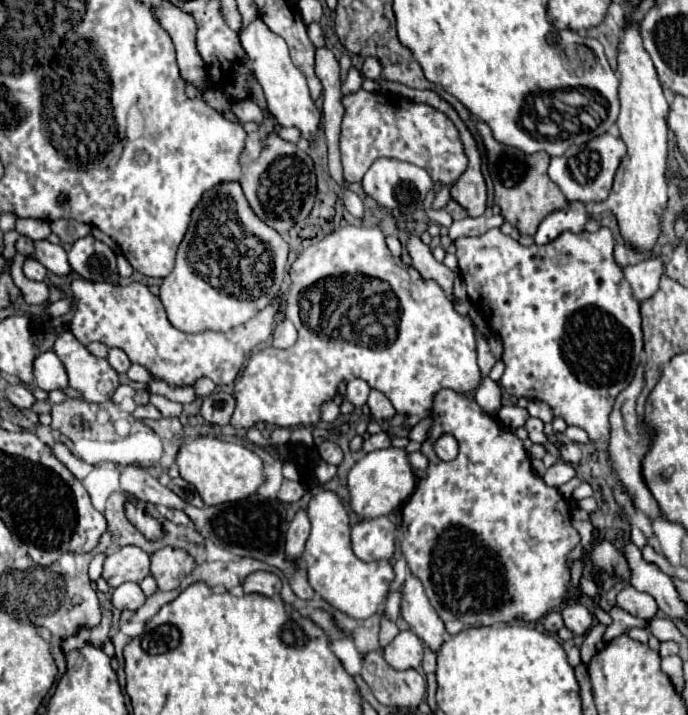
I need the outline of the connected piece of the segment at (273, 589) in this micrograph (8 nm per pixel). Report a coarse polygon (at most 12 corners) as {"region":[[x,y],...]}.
{"region":[[253,572],[245,594],[277,596],[281,580],[271,572]]}

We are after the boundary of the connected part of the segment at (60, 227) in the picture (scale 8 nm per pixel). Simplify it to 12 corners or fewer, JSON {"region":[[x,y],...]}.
{"region":[[55,220],[51,232],[73,244],[87,236],[91,226],[77,220]]}

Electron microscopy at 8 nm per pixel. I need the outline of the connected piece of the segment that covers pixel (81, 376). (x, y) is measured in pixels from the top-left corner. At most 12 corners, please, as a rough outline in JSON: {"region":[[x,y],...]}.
{"region":[[69,330],[53,352],[85,402],[111,400],[119,378]]}

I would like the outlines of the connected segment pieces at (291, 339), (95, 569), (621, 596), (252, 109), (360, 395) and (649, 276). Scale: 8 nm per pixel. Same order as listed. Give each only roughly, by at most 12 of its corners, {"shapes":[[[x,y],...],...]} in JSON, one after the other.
{"shapes":[[[279,320],[273,332],[275,348],[297,342],[297,330],[289,320]],[[97,554],[89,564],[89,578],[97,582],[101,576],[105,554]],[[627,586],[617,594],[625,612],[655,618],[657,602],[649,594]],[[235,101],[232,111],[239,122],[263,122],[255,102]],[[361,378],[347,384],[345,398],[353,406],[363,406],[369,384]],[[661,260],[623,268],[633,298],[645,302],[657,292]]]}

